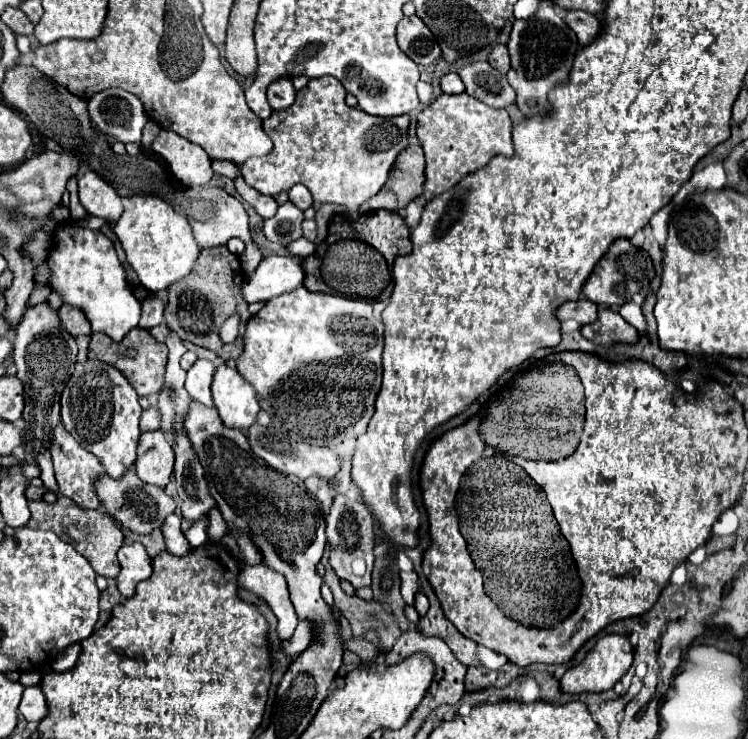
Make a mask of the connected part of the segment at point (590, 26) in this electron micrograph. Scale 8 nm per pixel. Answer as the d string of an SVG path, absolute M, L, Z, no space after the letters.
M567 10L563 14L565 18L565 24L577 34L579 38L579 44L581 46L587 46L599 32L601 28L601 22L597 16L589 14L589 12L581 12L581 10Z

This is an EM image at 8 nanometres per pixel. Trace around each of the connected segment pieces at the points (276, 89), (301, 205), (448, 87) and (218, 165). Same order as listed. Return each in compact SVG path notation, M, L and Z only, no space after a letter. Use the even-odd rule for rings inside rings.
M283 78L283 80L273 82L267 88L267 100L269 100L269 106L273 110L285 110L285 108L289 108L295 102L295 88L293 88L291 80Z
M297 184L297 186L293 186L293 188L289 190L289 200L291 200L299 210L307 210L309 206L313 206L313 198L311 198L309 190L307 190L305 186L301 186L301 184Z
M449 72L441 78L441 90L445 94L461 94L461 92L465 92L465 86L455 72Z
M213 160L213 170L217 174L229 176L229 178L235 178L239 174L239 166L237 164L233 164L233 162L221 162L221 160Z

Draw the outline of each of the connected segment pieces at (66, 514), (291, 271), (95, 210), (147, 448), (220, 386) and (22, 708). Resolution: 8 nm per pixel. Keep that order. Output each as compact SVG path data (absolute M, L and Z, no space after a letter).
M59 496L55 504L47 502L33 502L29 500L29 510L31 510L31 520L29 528L39 528L39 530L51 530L55 532L61 540L69 542L75 546L75 550L89 560L93 570L105 578L115 578L119 574L119 562L117 562L117 550L123 546L123 532L115 524L115 520L107 514L101 514L97 510L85 510L71 502L65 496Z
M269 256L263 258L253 274L247 274L241 284L241 296L247 304L269 302L275 296L287 294L303 284L303 268L297 258Z
M91 170L79 176L79 200L91 216L117 220L123 212L121 196Z
M161 430L141 432L137 444L137 476L153 486L165 488L173 472L173 450Z
M221 362L213 374L213 402L225 426L247 430L259 412L259 402L251 384L235 370Z
M29 686L25 688L25 694L23 694L23 700L19 704L19 712L23 714L23 718L27 722L31 720L41 720L47 716L47 704L45 704L45 696L41 694L41 688L39 686Z

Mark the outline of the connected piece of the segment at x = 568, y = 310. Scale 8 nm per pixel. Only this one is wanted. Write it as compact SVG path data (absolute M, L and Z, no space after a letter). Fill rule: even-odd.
M579 298L575 302L565 302L561 308L555 310L555 316L557 320L575 320L579 322L581 326L585 324L591 324L595 318L597 318L597 304L587 300L587 298Z

